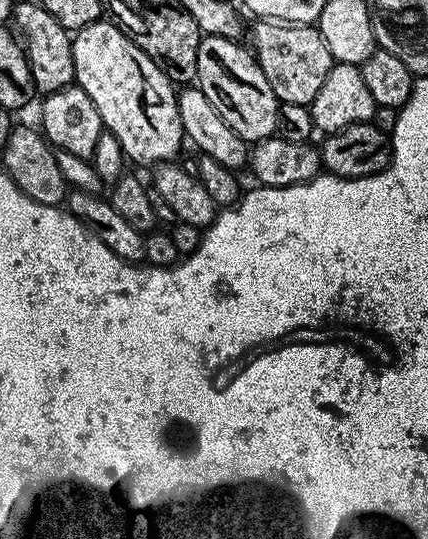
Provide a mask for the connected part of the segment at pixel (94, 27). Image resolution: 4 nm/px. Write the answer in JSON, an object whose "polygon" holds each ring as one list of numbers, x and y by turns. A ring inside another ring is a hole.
{"polygon":[[108,19,75,30,72,50,75,84,90,95,105,130,118,139,125,158,149,167,175,162,181,156,180,144,186,141,178,115,178,93,154,59,142,52,119,25]]}

